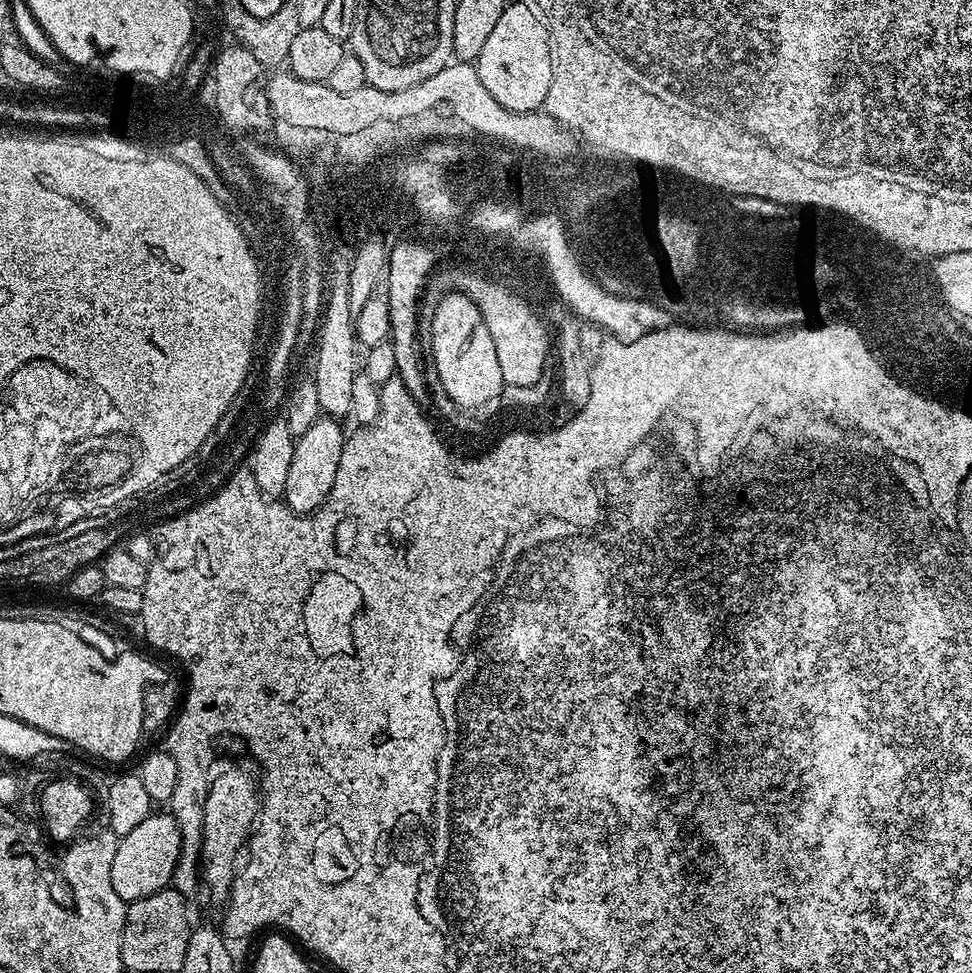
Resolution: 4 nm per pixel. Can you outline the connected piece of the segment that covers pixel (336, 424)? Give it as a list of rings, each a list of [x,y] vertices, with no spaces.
[[[327,414],[306,430],[306,434],[296,437],[294,459],[290,462],[290,472],[286,474],[286,486],[282,497],[283,503],[290,510],[301,514],[319,508],[334,486],[334,478],[338,474],[338,458],[342,458],[346,432],[340,429],[341,421]]]

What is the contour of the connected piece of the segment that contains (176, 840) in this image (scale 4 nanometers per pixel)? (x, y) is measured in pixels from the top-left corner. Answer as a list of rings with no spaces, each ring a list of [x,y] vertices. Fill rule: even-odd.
[[[167,811],[159,812],[134,826],[130,834],[119,837],[120,845],[114,854],[110,882],[114,882],[114,891],[125,902],[141,900],[173,883],[176,863],[180,860],[180,831],[174,817]]]

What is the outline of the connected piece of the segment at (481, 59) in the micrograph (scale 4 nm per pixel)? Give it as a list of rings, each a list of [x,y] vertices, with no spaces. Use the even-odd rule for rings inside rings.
[[[505,3],[502,18],[498,18],[490,39],[486,46],[482,46],[482,54],[478,54],[474,62],[482,86],[486,86],[486,90],[494,94],[494,99],[511,112],[543,109],[552,81],[551,45],[548,41],[548,25],[531,3]]]

